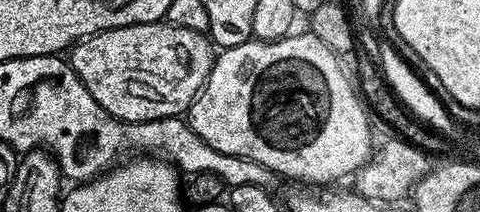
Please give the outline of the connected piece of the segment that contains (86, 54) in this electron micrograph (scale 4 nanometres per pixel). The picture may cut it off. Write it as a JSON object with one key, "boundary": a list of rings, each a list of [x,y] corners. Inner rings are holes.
{"boundary":[[[153,21],[105,29],[76,42],[70,48],[69,62],[87,91],[91,92],[91,97],[112,117],[125,122],[149,122],[151,119],[181,117],[188,112],[210,77],[216,54],[216,48],[206,34],[168,21]]]}

